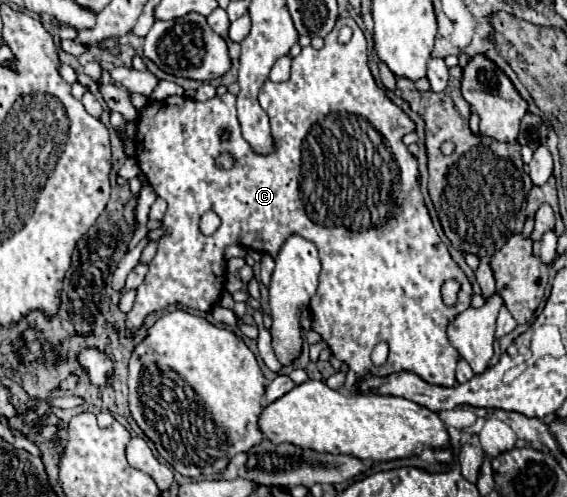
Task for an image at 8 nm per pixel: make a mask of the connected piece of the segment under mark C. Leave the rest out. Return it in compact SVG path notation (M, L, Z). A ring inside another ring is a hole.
M351 17L337 19L335 29L325 37L321 49L303 47L293 59L289 81L265 81L259 101L271 119L275 137L275 151L267 157L253 153L243 139L235 115L235 95L231 93L215 95L203 103L173 95L161 101L149 101L143 107L135 133L135 147L139 147L135 159L155 193L167 201L167 211L161 219L165 233L159 239L157 255L149 263L145 281L137 287L133 309L127 313L125 337L131 339L149 313L163 311L175 303L197 311L213 309L225 289L225 247L241 245L275 259L289 235L301 235L317 247L321 259L319 289L311 299L313 329L323 337L331 353L347 365L345 387L349 393L361 393L357 391L359 381L367 375L385 377L401 371L415 373L433 385L455 387L459 353L449 343L445 329L455 315L469 307L471 283L451 259L431 223L419 191L417 161L401 141L405 133L415 131L415 123L373 81L367 65L367 43L359 25ZM343 25L353 29L353 37L345 45L337 41ZM223 131L227 133L227 141L221 139ZM223 151L229 151L237 159L229 171L215 167L215 157ZM207 211L215 211L221 219L219 229L209 237L199 229L199 219ZM449 279L461 283L461 299L453 307L447 307L441 297L441 287ZM379 341L387 341L391 349L389 361L383 367L371 363L371 351Z

